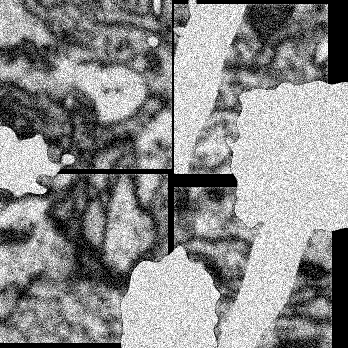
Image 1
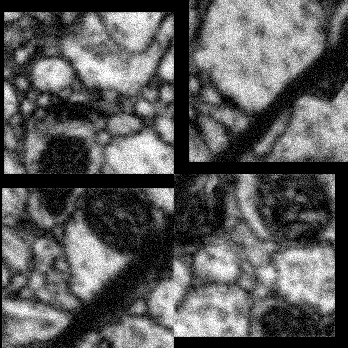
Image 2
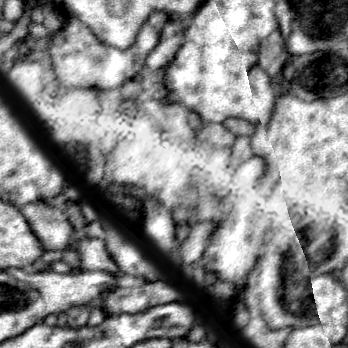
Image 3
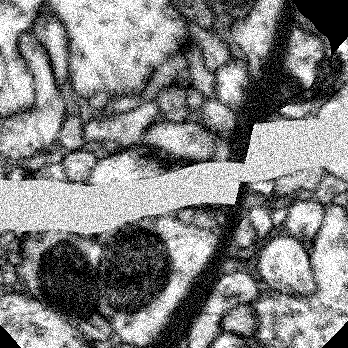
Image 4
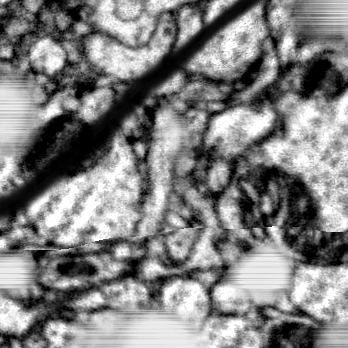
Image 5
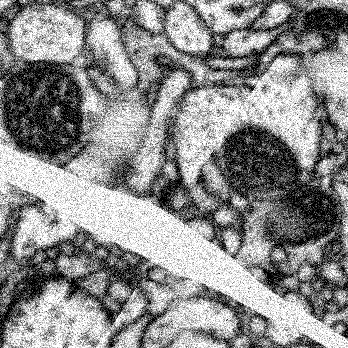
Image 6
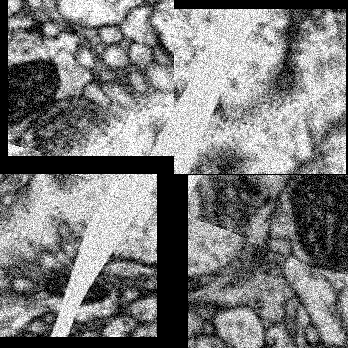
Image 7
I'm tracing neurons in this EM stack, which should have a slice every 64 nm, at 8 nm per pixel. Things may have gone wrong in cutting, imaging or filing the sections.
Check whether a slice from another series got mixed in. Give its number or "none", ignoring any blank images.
1

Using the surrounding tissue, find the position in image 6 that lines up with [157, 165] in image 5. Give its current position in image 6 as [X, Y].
[154, 148]

